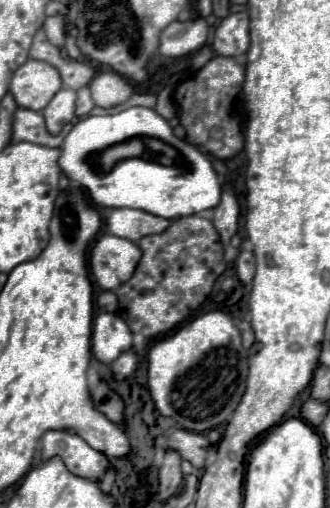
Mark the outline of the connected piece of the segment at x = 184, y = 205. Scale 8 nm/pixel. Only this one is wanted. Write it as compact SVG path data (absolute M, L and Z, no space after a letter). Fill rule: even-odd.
M131 107L115 115L91 115L75 123L71 133L65 137L59 155L61 171L87 189L91 201L99 207L129 207L141 209L155 217L177 219L185 215L195 215L205 209L213 209L221 199L221 185L205 153L189 145L183 139L177 139L171 125L153 109ZM131 139L159 139L173 149L177 149L177 159L167 159L165 155L143 155L135 159L121 159L111 173L105 173L95 161L95 153L101 153L107 147L125 143Z

